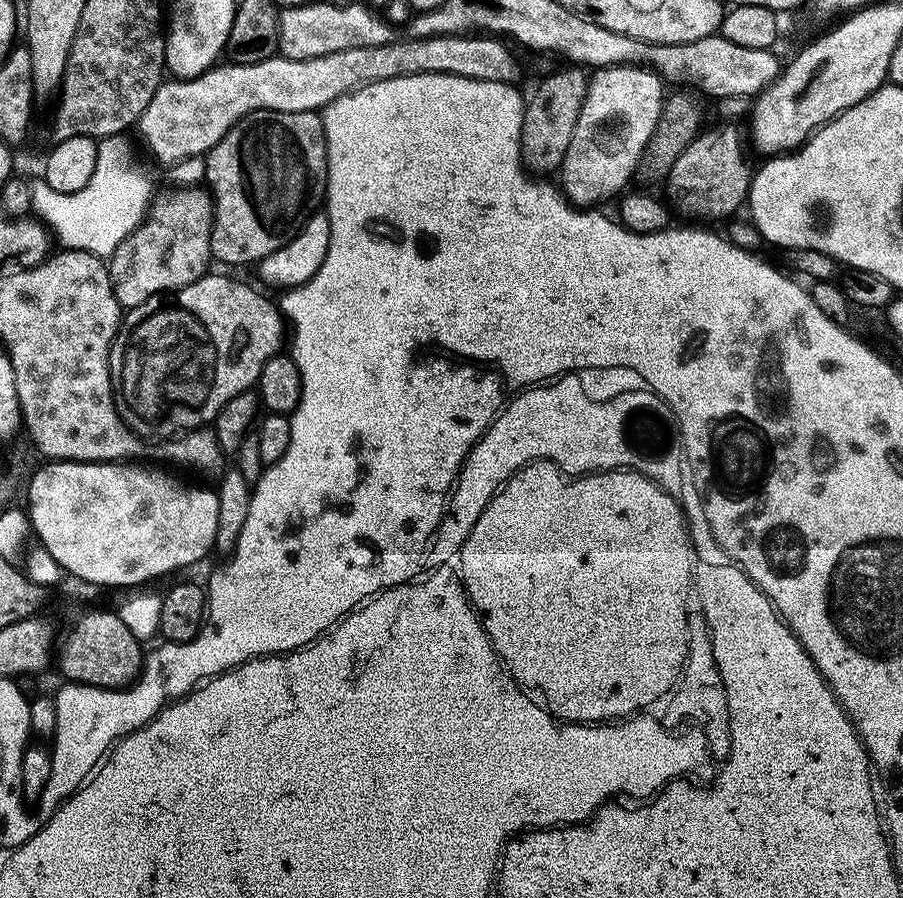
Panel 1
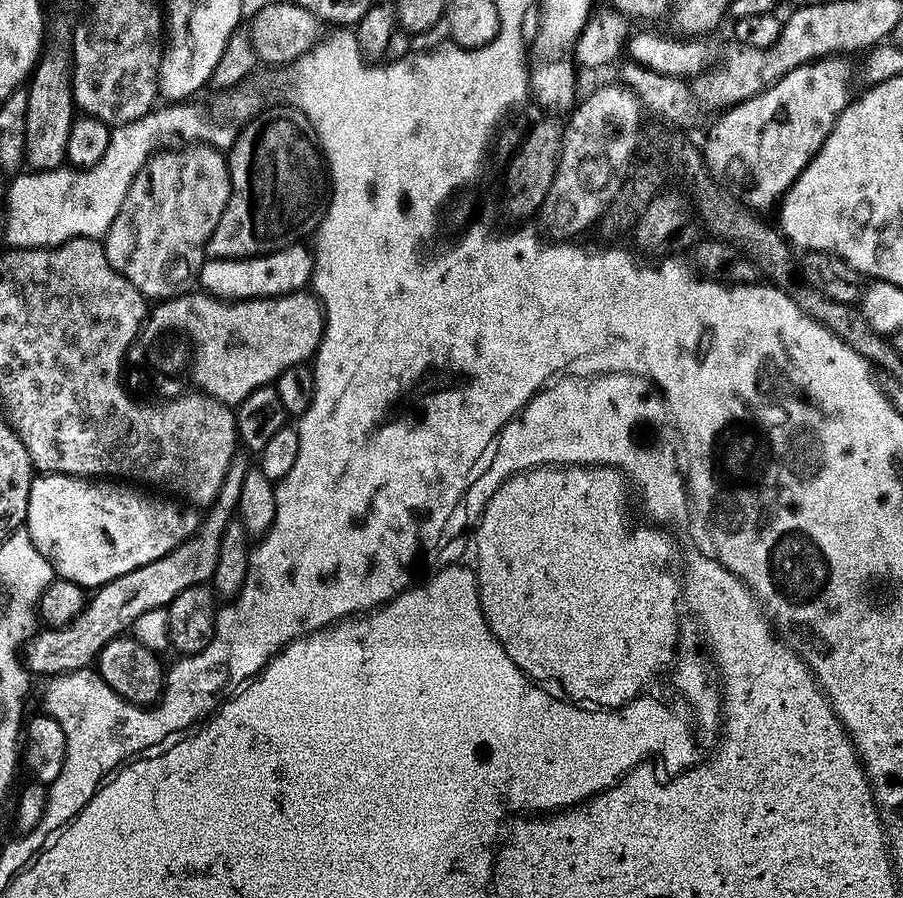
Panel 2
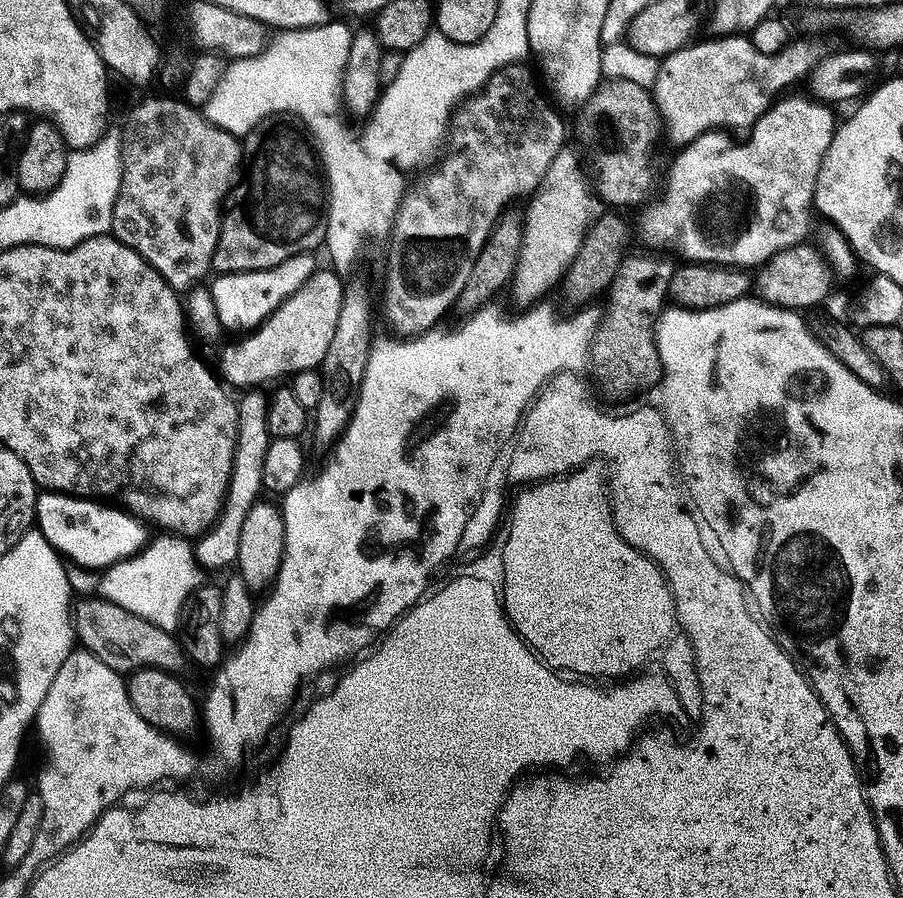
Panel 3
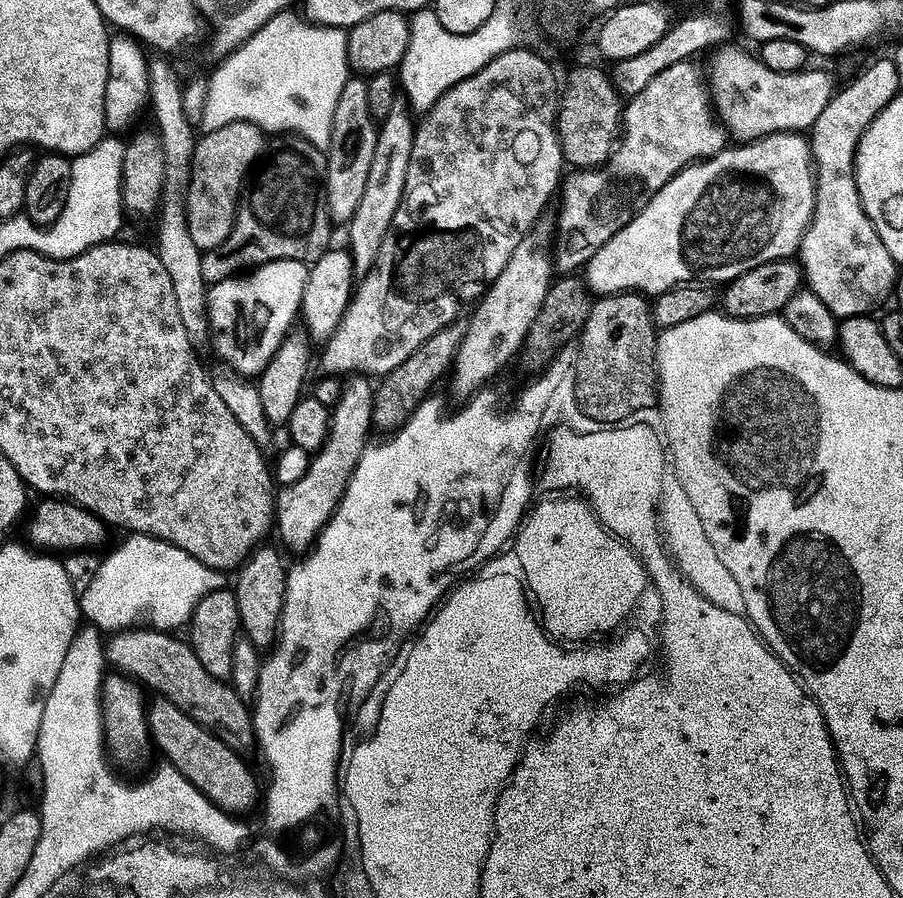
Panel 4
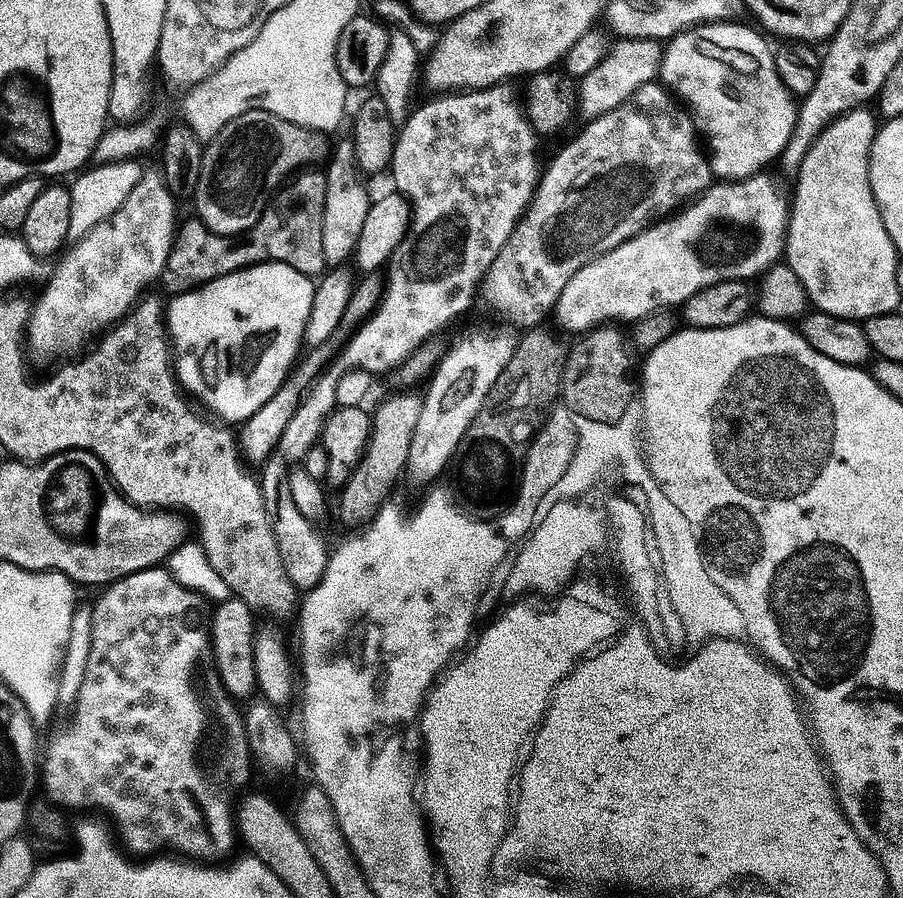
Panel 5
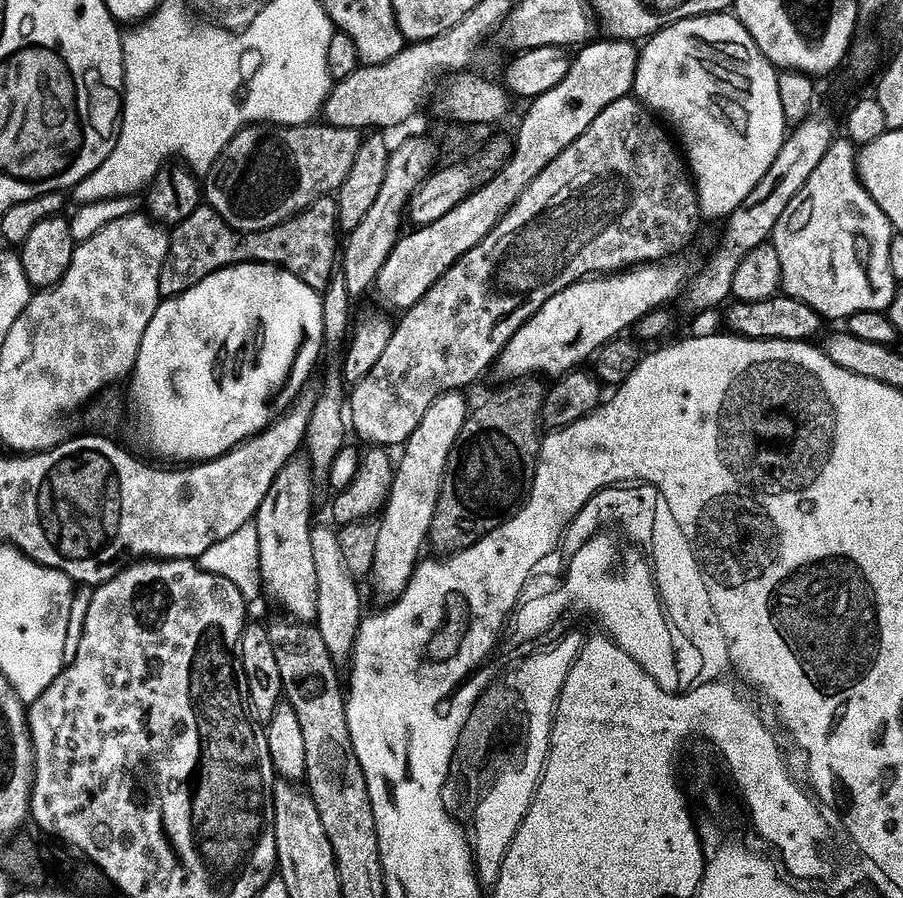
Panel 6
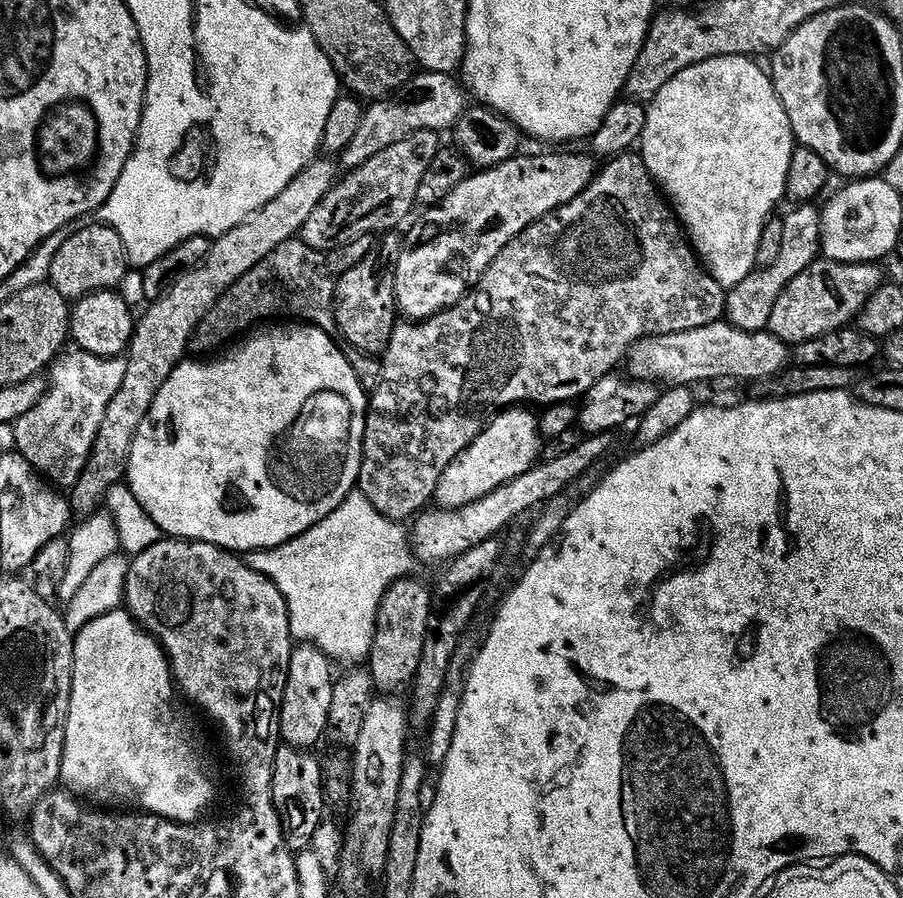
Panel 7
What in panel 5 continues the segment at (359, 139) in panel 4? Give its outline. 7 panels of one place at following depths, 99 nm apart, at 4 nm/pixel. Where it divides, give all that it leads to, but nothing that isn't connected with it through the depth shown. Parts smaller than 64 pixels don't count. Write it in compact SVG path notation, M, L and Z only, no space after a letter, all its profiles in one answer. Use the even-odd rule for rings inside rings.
M344 138L340 145L335 145L330 159L326 164L326 218L322 218L322 250L326 250L326 262L329 269L340 270L347 260L351 261L356 254L362 238L362 230L366 230L366 218L373 208L373 197L368 197L366 177L360 171L356 157L356 145L351 139Z

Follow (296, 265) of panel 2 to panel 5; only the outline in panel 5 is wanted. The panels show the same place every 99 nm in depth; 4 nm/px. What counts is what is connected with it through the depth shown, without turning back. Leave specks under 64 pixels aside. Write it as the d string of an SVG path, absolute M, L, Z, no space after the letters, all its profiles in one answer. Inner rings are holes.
M257 264L254 268L243 268L241 272L230 274L221 280L215 280L202 288L195 289L191 292L185 292L182 296L177 296L167 305L166 323L168 325L168 338L172 342L174 349L174 367L176 370L176 379L180 381L180 387L189 397L201 400L205 404L203 407L209 413L215 414L225 425L240 426L250 419L282 386L287 384L290 375L297 367L298 357L301 355L300 348L305 347L304 335L307 332L307 324L311 318L311 308L314 306L317 285L309 277L302 275L298 270L294 270L288 264Z

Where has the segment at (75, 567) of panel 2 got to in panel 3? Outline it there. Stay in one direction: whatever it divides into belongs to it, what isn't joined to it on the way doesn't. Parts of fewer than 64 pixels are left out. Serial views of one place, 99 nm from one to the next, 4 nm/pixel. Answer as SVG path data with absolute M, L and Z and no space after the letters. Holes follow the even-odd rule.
M44 492L37 499L36 524L52 549L80 568L113 568L144 551L150 543L149 529L144 521L137 520L123 507L84 500L80 496L63 496L60 492Z

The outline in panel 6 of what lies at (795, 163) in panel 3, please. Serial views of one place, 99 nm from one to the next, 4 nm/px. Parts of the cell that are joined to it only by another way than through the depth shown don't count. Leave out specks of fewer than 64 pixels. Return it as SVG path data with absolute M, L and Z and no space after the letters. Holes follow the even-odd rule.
M655 262L651 264L645 264L643 266L637 266L634 268L629 268L622 272L617 272L615 274L600 274L595 278L589 278L581 280L574 285L570 285L568 288L562 290L562 292L552 296L544 306L542 310L538 311L536 315L532 316L531 319L527 322L526 325L522 326L516 336L510 340L509 344L505 346L500 357L496 361L496 370L506 376L505 379L523 379L530 378L533 376L547 376L546 374L552 375L552 378L561 378L572 371L575 371L578 367L581 367L582 362L587 362L601 349L605 344L609 343L611 340L618 338L620 335L623 335L626 331L629 331L632 327L635 327L635 324L640 321L646 314L650 312L655 312L660 307L665 307L670 304L670 300L673 300L681 293L681 290L685 287L686 277L684 278L684 268L680 262Z

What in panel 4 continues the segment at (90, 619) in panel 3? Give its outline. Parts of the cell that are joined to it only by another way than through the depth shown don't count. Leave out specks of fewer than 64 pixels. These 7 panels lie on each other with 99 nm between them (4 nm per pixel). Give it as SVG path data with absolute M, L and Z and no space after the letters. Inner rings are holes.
M155 630L138 631L121 631L107 641L107 663L114 664L122 671L119 673L125 674L133 681L142 680L145 689L153 688L156 694L181 708L187 716L197 720L209 732L216 733L234 751L243 753L244 748L253 747L253 713L232 684L208 673L206 666L198 662L198 654L194 654L191 643L184 641L183 644L178 638L179 635Z

